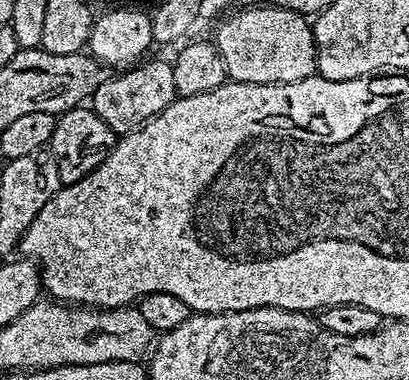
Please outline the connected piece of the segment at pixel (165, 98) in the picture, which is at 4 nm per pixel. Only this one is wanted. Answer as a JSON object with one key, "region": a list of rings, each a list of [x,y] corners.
{"region":[[[167,58],[151,59],[144,61],[149,63],[129,66],[132,68],[121,75],[113,74],[105,83],[98,85],[98,89],[92,94],[92,110],[98,117],[102,117],[102,121],[106,121],[106,125],[110,125],[117,136],[136,131],[143,123],[162,113],[162,109],[166,109],[178,97],[174,89],[174,69],[171,62]]]}

